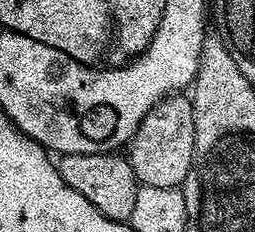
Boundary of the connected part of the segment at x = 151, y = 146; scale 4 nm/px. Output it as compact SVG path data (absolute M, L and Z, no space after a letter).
M185 93L172 94L164 101L156 103L152 112L148 112L148 116L140 124L140 128L136 128L134 137L130 139L128 157L132 164L132 172L136 172L139 183L144 186L181 187L192 168L195 144L193 101Z

